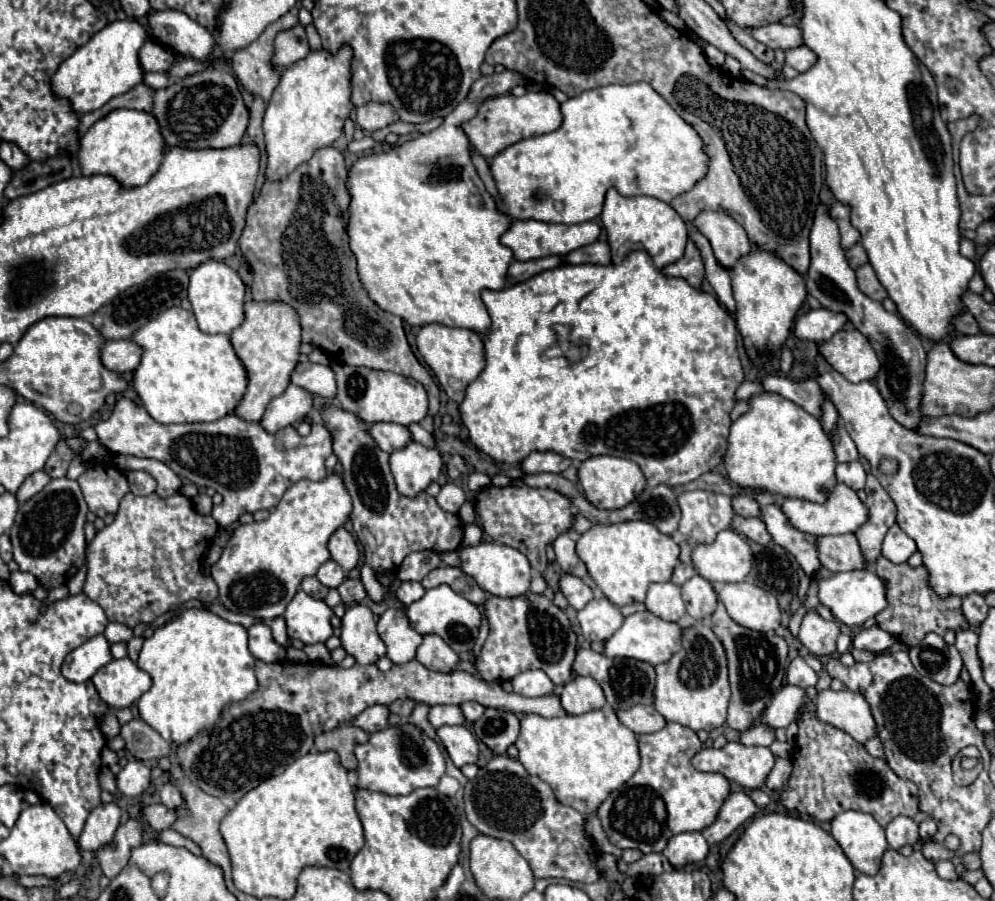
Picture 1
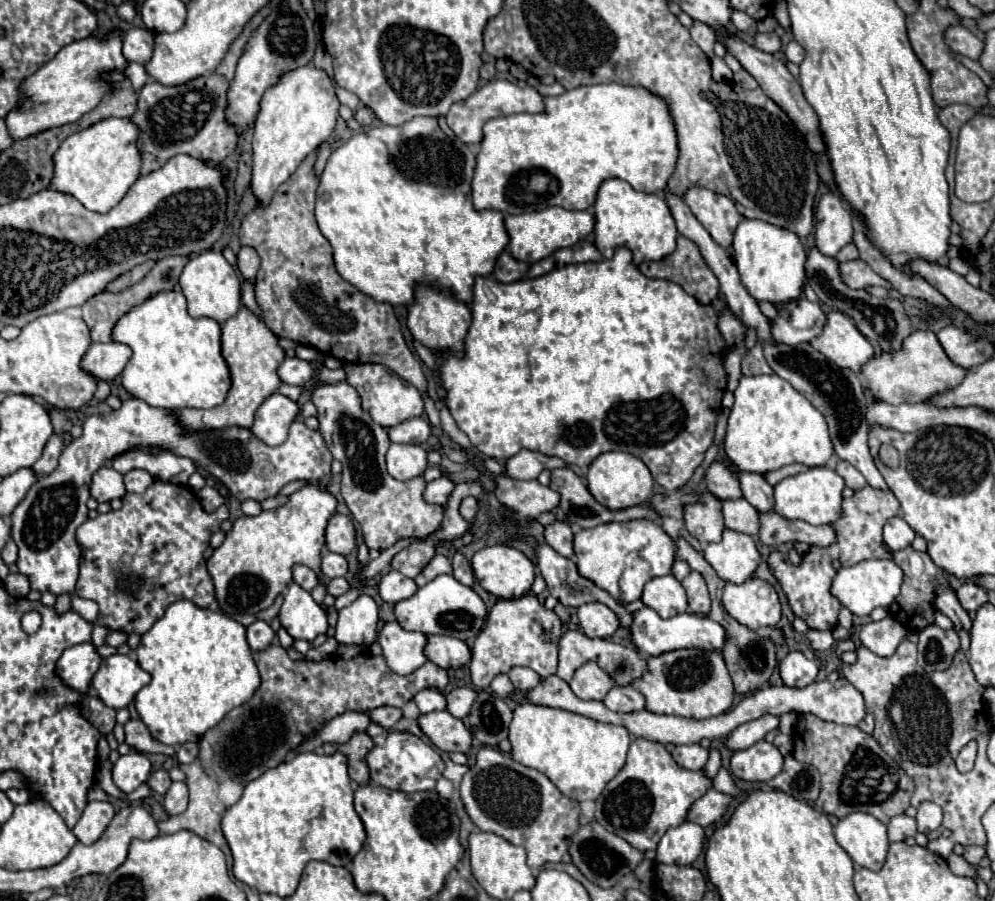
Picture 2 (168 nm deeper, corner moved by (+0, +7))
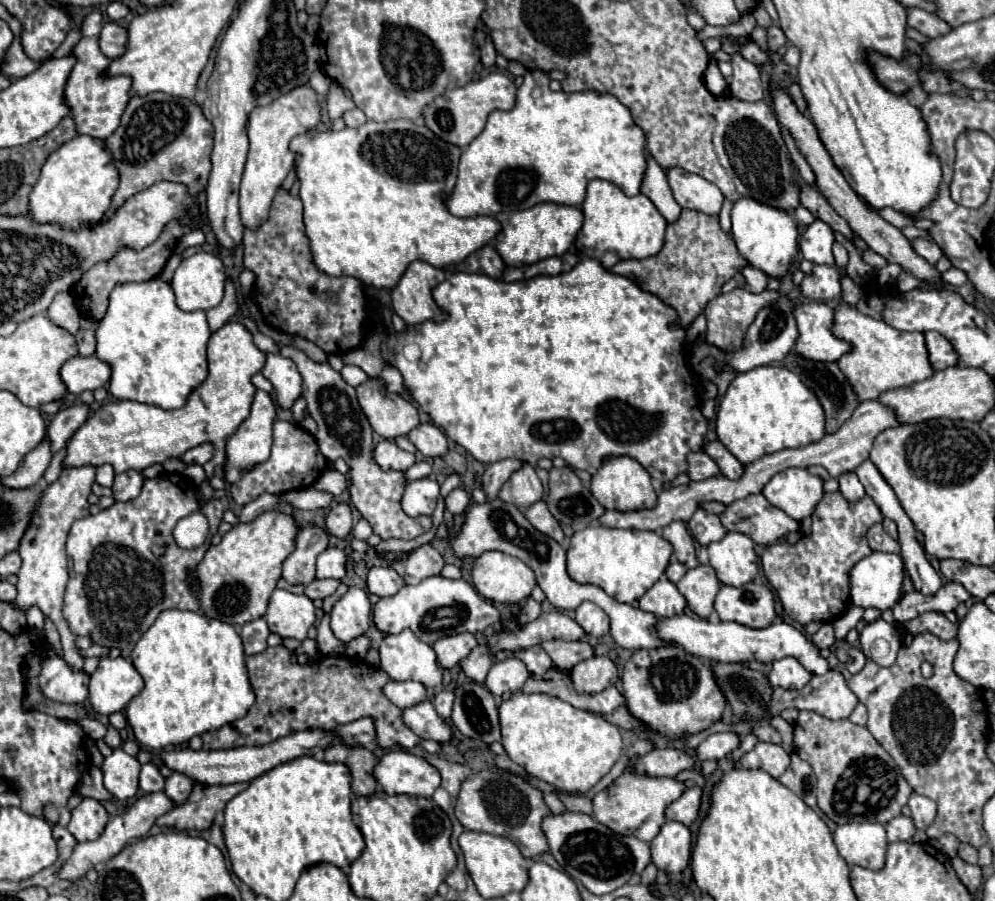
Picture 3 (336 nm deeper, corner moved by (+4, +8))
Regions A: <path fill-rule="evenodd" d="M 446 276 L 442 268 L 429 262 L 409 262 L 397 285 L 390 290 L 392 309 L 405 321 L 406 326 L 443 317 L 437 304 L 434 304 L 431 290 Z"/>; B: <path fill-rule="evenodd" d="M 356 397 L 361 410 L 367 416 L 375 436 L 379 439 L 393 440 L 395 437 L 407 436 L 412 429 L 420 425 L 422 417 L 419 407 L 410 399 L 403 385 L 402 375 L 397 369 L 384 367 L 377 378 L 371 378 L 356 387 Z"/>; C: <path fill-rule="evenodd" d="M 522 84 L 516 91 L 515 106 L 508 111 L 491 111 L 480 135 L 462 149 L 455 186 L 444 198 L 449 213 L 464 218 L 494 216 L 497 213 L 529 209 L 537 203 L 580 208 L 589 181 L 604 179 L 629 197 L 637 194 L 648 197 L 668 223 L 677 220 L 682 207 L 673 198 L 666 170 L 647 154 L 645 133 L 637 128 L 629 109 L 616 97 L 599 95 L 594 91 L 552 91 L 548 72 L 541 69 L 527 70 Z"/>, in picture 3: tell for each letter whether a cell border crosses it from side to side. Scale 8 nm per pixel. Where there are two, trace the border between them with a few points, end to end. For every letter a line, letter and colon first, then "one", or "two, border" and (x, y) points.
A: one
B: two, border (376, 378), (388, 390), (399, 393), (409, 399)
C: two, border (648, 155), (640, 181), (640, 193)

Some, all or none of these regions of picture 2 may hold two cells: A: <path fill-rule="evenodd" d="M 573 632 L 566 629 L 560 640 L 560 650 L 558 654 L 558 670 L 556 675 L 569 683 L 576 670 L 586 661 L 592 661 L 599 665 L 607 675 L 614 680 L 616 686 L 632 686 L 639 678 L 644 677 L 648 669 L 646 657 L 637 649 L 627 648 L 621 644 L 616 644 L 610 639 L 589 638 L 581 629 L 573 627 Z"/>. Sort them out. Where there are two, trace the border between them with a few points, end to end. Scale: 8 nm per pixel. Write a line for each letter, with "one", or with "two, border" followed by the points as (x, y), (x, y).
A: one

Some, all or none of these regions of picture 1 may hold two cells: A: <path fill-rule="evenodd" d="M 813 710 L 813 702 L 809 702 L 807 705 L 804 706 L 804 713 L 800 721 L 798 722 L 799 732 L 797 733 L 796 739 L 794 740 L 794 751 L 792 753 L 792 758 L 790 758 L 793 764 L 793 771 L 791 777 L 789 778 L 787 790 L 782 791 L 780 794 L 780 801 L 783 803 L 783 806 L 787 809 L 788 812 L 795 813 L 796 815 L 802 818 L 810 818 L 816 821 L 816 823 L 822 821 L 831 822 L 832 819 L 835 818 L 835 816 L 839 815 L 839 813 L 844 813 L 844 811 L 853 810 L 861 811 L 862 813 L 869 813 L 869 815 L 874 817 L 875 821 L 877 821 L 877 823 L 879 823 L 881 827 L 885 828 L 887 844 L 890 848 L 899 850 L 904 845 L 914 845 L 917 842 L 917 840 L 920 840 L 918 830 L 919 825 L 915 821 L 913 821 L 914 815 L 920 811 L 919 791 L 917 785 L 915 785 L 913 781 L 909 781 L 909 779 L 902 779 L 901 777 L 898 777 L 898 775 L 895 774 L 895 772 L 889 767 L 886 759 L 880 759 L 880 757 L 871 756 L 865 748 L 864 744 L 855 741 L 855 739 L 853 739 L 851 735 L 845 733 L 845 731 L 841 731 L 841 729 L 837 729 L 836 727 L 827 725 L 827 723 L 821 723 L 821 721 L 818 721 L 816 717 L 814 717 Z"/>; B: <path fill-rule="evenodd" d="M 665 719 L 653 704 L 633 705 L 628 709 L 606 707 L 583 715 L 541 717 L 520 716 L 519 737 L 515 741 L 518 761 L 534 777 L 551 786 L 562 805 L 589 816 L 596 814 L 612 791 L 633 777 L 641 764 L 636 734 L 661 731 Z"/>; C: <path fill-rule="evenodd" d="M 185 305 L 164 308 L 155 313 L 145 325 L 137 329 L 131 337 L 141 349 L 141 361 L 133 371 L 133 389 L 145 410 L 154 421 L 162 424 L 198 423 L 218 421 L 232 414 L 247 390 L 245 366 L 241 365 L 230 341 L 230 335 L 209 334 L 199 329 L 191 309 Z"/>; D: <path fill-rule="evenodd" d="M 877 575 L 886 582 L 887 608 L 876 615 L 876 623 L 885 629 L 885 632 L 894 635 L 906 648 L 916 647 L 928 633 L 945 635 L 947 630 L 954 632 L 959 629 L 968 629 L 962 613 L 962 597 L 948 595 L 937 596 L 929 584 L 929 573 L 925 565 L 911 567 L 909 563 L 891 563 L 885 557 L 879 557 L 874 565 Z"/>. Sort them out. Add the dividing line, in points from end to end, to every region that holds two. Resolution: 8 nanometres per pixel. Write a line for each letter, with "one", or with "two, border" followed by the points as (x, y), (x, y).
A: two, border (912, 818), (903, 815), (897, 816), (886, 828)
B: two, border (614, 710), (615, 715), (635, 734)
C: one
D: one

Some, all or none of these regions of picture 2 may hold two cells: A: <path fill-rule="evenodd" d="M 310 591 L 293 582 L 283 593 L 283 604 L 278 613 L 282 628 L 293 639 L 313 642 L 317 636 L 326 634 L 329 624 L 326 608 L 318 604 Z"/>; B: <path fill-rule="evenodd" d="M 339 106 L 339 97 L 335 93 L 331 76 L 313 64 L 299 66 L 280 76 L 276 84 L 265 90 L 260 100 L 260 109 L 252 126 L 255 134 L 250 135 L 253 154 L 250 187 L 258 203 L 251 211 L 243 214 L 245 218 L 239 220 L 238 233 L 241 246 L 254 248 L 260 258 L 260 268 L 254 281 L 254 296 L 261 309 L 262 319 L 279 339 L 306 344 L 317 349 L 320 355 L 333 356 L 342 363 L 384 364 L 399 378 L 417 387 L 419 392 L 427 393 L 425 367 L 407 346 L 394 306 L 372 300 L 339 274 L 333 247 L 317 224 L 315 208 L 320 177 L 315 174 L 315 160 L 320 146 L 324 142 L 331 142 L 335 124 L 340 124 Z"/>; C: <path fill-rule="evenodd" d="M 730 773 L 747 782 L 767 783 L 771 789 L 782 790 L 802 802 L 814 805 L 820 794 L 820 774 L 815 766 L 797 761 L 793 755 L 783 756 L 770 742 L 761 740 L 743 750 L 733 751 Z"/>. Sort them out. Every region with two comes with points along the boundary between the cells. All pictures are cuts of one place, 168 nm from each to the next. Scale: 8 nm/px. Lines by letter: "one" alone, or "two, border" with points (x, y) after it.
A: one
B: two, border (317, 149), (311, 151), (298, 164), (288, 178), (276, 188), (268, 202), (258, 203)
C: two, border (784, 756), (780, 770), (765, 782)

